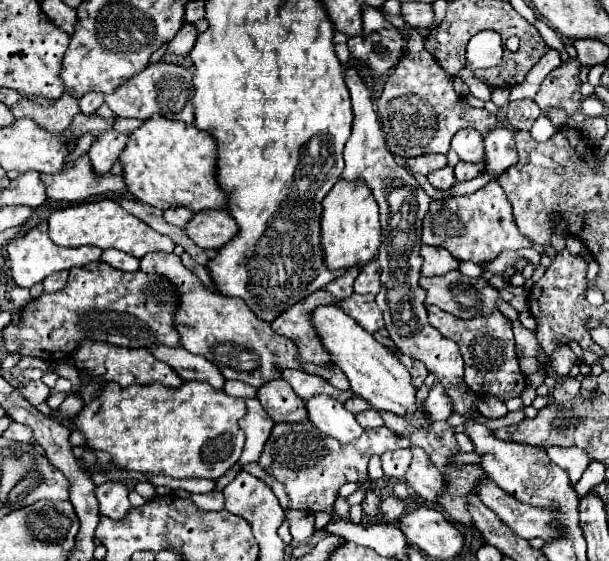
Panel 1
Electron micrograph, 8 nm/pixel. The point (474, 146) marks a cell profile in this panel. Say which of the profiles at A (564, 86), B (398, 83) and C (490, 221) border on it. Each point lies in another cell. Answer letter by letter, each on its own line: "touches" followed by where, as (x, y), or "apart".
A: apart
B: touches (464, 128)
C: apart

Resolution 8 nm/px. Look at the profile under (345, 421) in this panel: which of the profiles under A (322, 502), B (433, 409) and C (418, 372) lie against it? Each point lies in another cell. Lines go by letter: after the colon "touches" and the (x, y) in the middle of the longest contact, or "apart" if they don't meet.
A: touches (333, 437)
B: apart
C: apart

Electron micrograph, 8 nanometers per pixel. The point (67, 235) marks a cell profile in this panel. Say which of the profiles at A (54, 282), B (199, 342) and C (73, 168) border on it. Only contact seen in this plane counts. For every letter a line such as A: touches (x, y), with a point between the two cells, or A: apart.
A: apart
B: touches (155, 251)
C: touches (74, 203)

